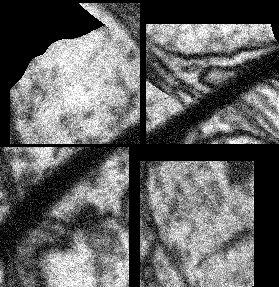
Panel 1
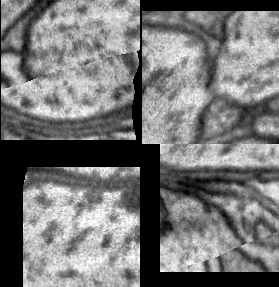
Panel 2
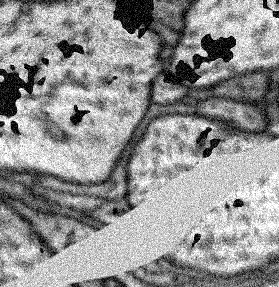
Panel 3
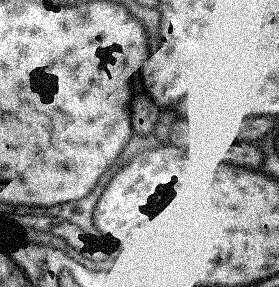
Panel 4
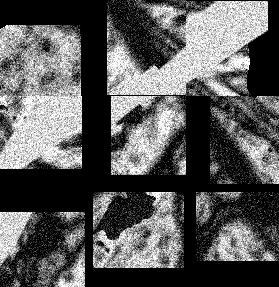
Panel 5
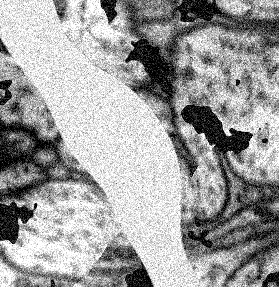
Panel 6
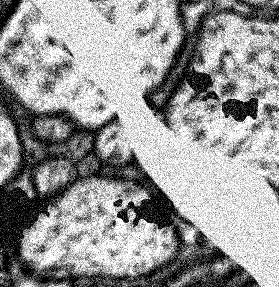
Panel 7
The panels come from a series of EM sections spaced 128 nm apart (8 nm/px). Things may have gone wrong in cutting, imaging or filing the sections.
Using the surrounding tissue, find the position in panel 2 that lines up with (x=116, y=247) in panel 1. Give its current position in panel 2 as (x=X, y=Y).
(x=247, y=70)

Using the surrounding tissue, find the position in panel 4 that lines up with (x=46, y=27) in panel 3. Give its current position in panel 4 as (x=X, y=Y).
(x=49, y=30)

